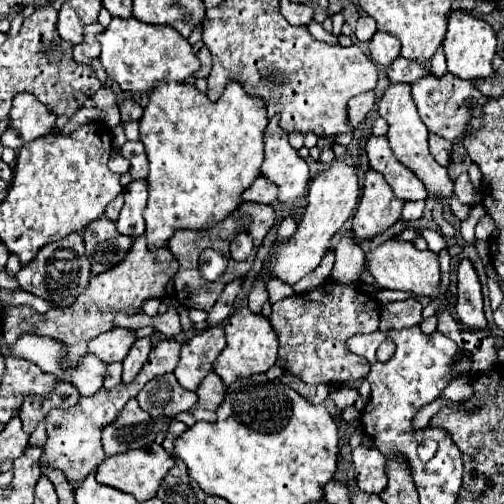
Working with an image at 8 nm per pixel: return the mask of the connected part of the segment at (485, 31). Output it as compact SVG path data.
M451 12L449 28L447 28L445 42L443 42L443 52L447 58L449 72L459 78L475 80L475 78L493 78L495 76L491 60L497 52L497 36L495 36L493 28L481 18L475 18L467 12Z

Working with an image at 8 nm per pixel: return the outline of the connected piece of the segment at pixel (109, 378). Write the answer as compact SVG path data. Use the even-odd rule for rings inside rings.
M109 364L105 376L105 390L115 388L117 384L121 384L121 364Z

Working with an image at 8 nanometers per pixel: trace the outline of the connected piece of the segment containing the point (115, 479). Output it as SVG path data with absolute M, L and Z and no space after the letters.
M149 444L145 448L137 448L137 450L129 450L117 456L107 456L107 460L103 460L97 470L95 470L95 478L99 484L105 486L113 486L121 492L133 494L139 502L145 502L149 498L155 496L159 484L163 482L165 474L173 468L175 460L169 456L169 452L165 452L165 448L161 444Z

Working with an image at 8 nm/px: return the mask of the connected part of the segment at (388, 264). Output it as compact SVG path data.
M397 238L387 240L385 244L377 246L373 252L367 254L367 262L369 262L369 272L375 278L375 282L379 284L379 288L385 290L405 290L405 292L413 292L415 296L429 296L429 298L439 298L441 304L437 308L437 314L443 310L451 308L449 302L449 292L443 290L441 286L441 268L439 268L439 258L435 252L431 250L417 250L411 242L401 242Z

